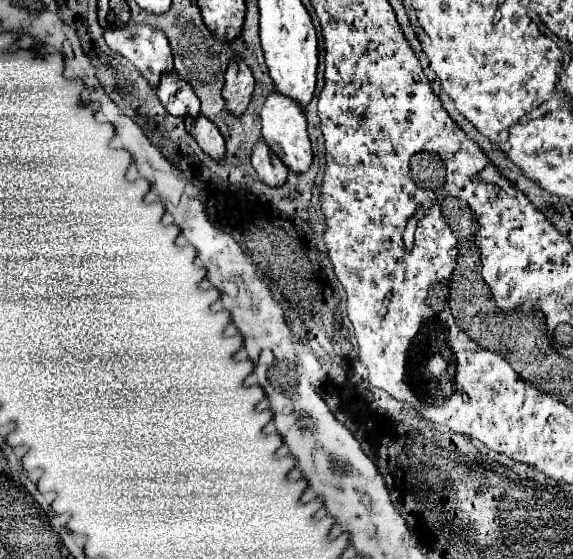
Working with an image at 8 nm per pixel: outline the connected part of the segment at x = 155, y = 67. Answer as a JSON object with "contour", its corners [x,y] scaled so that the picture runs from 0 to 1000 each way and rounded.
{"contour":[[[255,43],[188,50],[182,57],[182,72],[192,82],[192,89],[223,104],[258,143],[258,150],[265,150],[265,157],[279,154],[283,132],[304,129],[300,89],[293,82],[293,72],[286,57],[272,50],[262,50]]]}

